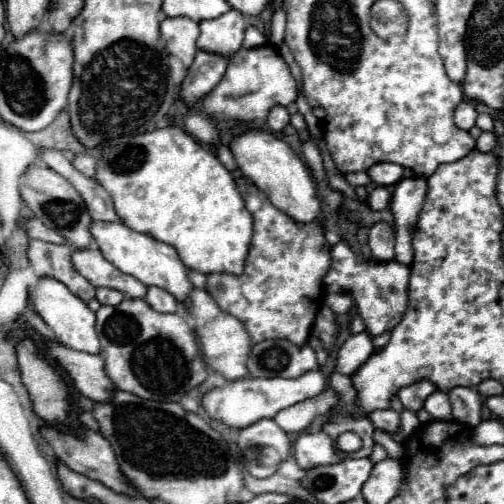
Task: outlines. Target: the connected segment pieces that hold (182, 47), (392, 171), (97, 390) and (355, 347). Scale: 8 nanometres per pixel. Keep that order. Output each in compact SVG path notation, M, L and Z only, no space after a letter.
M164 18L160 24L160 34L166 42L166 50L176 56L186 68L190 68L198 50L198 24L190 18Z
M374 164L374 168L368 170L370 178L378 184L378 186L392 186L398 184L402 180L402 172L404 168L400 164Z
M48 342L48 346L50 346L50 356L56 358L66 368L76 388L86 398L100 402L100 404L112 402L116 384L108 378L104 370L104 358L72 350L58 342Z
M368 332L352 334L336 352L336 372L352 376L374 352L372 336Z

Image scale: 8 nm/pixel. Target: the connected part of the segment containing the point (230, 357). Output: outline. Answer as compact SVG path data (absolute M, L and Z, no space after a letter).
M194 288L194 308L188 308L188 312L196 320L196 334L200 338L202 354L204 354L204 360L208 362L208 366L212 366L216 372L220 372L226 380L248 378L246 360L248 360L254 344L250 340L250 334L246 332L244 324L236 316L220 310L220 306L214 302L214 298L208 292L198 290L198 288Z

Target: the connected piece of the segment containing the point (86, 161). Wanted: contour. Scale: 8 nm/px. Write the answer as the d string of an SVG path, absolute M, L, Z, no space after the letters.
M76 154L74 166L88 178L96 178L96 160L90 154Z

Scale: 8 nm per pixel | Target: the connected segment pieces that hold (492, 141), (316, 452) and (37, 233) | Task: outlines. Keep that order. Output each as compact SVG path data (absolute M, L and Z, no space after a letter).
M482 132L482 136L476 140L476 150L480 152L492 152L498 148L498 140L492 132Z
M326 432L302 434L294 444L294 458L304 470L312 470L316 466L330 466L340 462L340 456L334 448L334 440Z
M34 218L34 220L26 220L24 226L26 226L30 238L38 238L38 240L44 240L44 242L56 242L56 244L66 242L66 240L62 240L62 236L58 236L58 232L46 228L46 226L44 226L40 220L36 220L36 218Z

